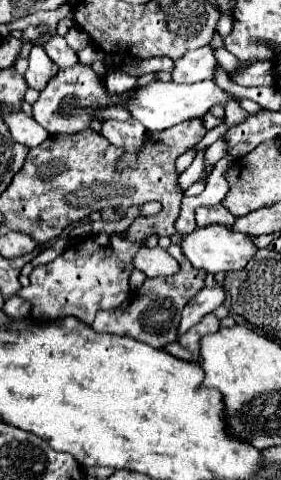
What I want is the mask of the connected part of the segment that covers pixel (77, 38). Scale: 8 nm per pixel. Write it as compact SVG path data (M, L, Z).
M71 27L71 29L67 31L65 41L67 41L67 45L69 45L71 49L75 49L75 51L81 51L81 49L85 49L85 47L89 45L87 35L83 35L83 31L79 31L77 27Z

